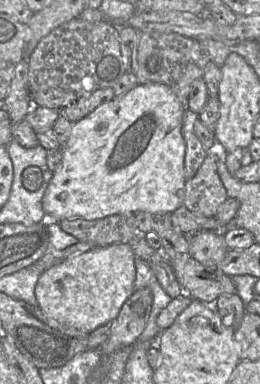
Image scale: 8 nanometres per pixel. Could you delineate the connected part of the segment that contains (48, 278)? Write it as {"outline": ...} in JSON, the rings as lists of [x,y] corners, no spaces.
{"outline":[[[114,244],[71,256],[44,271],[36,283],[35,297],[38,307],[47,318],[47,324],[71,337],[88,337],[98,327],[112,322],[135,291],[135,259],[128,244]]]}

